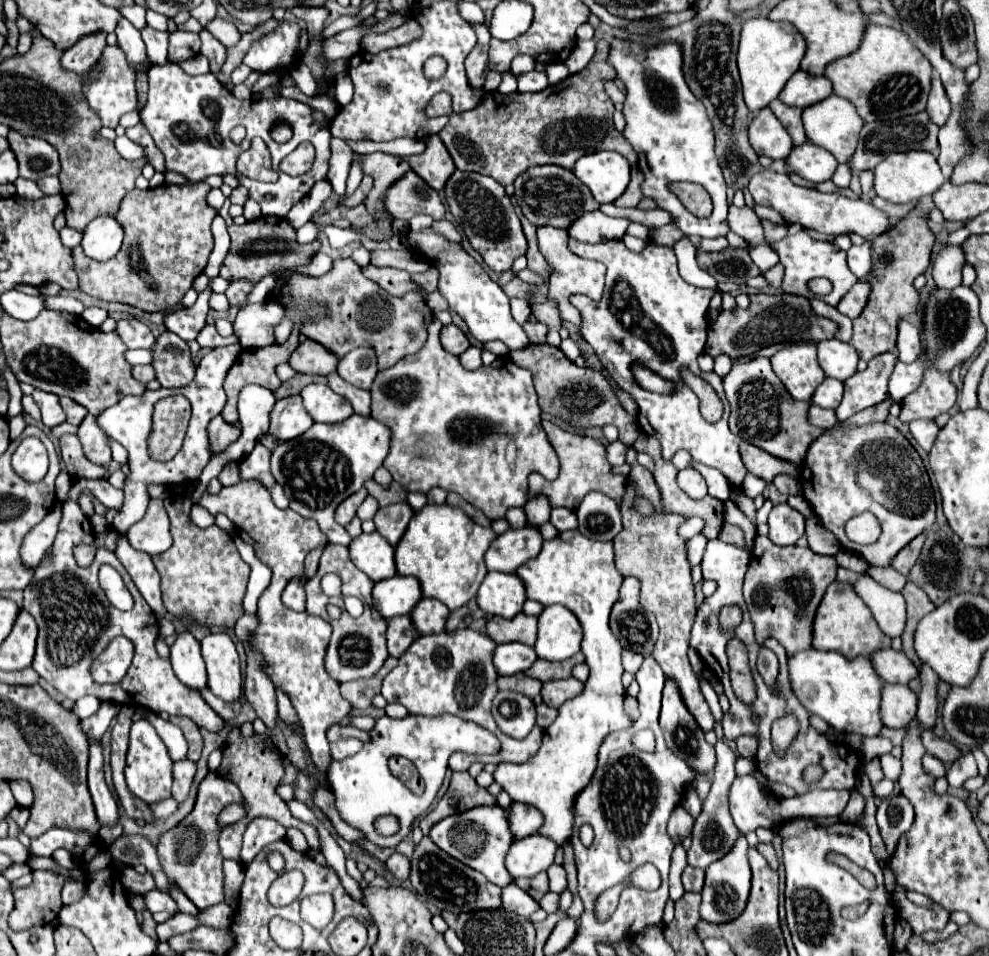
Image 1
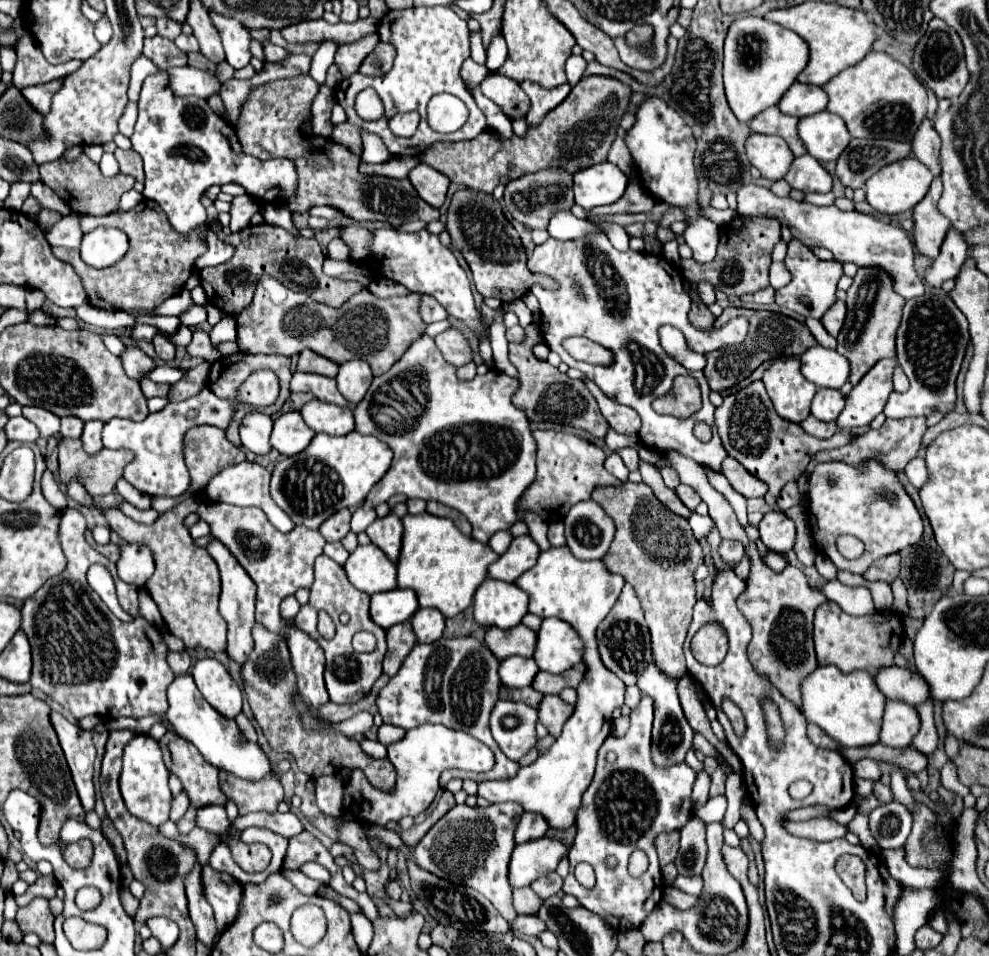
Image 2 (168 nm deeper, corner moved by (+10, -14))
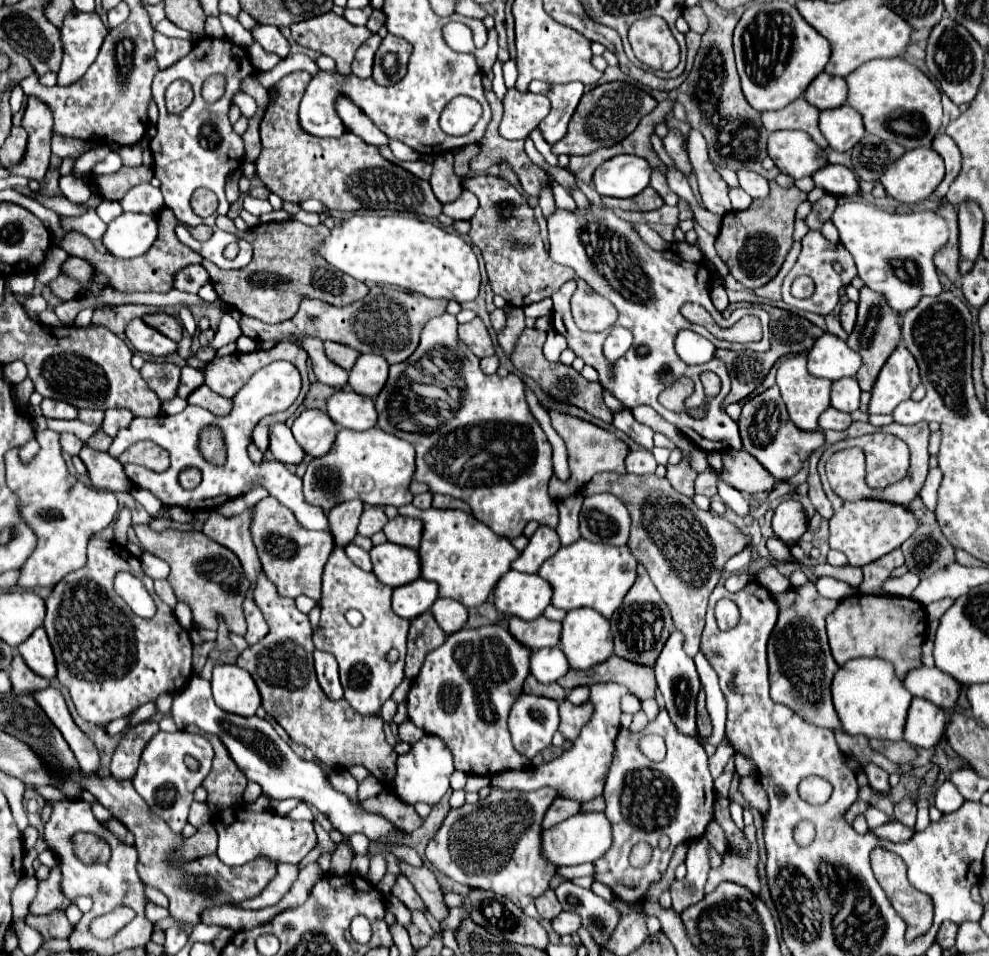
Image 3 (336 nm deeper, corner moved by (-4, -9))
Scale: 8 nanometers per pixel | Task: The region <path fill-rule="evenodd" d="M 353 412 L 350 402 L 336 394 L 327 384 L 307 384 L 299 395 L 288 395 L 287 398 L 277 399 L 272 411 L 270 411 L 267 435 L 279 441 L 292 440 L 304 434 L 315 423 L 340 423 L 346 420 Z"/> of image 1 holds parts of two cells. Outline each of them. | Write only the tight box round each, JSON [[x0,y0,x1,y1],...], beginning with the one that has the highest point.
[[299,383,354,423],[267,395,315,441]]

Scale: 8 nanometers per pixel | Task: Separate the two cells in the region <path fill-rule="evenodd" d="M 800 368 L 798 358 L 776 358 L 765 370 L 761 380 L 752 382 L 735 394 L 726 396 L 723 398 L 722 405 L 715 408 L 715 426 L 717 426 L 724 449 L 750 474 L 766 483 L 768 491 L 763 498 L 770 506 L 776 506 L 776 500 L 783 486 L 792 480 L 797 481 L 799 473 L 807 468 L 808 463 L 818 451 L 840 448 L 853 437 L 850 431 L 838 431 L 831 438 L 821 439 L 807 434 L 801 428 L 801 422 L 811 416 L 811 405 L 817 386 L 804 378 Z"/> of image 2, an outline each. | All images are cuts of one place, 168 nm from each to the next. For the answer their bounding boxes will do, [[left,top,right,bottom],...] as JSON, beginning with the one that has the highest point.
[[761,358,817,424],[715,380,853,506]]

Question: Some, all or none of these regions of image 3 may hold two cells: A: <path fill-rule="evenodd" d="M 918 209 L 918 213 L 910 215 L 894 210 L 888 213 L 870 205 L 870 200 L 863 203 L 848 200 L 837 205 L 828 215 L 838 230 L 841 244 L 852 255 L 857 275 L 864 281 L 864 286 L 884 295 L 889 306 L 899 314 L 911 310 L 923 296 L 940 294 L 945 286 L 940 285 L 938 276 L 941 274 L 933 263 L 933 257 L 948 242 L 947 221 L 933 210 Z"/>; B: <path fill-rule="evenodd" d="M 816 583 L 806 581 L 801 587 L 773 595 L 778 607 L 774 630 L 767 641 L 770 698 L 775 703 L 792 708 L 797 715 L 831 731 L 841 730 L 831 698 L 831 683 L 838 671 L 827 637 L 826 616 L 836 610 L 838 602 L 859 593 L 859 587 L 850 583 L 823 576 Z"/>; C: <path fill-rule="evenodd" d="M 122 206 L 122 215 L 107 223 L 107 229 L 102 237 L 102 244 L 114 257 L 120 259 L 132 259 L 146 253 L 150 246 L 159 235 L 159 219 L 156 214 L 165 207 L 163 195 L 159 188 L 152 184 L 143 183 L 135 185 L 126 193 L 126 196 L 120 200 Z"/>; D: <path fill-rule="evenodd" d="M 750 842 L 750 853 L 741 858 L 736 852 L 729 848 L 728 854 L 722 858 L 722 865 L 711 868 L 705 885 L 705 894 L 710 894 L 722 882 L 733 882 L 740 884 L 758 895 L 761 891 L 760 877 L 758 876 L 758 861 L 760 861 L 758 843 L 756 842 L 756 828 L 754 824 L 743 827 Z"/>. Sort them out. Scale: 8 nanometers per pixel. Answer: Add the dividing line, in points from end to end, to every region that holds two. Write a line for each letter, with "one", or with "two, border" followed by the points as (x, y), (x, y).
A: one
B: two, border (815, 583), (815, 588), (822, 595), (833, 598), (837, 602)
C: two, border (123, 212), (153, 213), (155, 215)
D: one

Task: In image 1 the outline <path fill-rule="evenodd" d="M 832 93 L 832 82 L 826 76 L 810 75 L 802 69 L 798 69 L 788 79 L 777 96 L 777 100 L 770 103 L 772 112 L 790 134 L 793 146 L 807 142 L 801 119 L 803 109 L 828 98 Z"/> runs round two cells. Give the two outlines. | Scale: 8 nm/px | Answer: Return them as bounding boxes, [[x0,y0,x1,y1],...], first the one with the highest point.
[[777,69,833,108],[770,100,807,146]]

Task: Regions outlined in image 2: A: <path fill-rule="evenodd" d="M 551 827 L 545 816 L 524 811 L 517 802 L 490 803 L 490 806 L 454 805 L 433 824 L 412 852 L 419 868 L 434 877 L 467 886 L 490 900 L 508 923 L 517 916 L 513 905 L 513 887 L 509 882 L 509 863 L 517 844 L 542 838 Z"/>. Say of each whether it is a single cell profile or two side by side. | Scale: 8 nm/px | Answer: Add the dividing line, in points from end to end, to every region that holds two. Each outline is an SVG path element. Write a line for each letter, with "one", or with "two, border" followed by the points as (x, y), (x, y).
A: two, border (525, 811), (519, 817), (515, 827), (514, 842), (516, 844)

